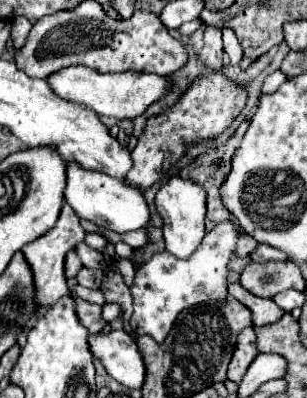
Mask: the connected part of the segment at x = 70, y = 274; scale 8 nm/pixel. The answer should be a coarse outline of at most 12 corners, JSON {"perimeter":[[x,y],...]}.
{"perimeter":[[74,250],[69,251],[65,261],[67,279],[74,278],[83,267]]}

